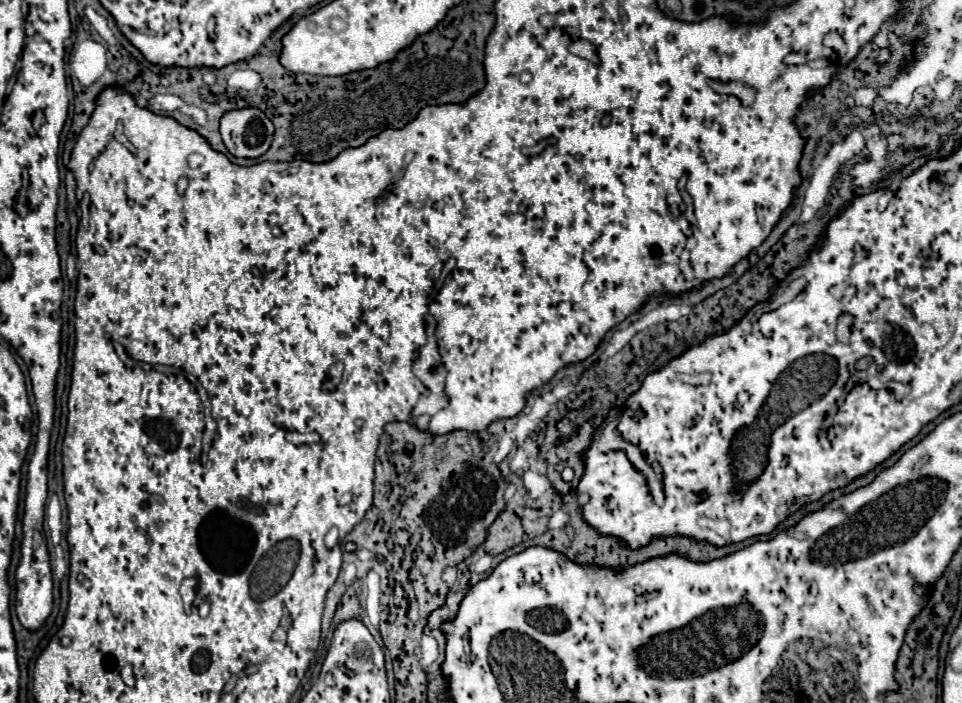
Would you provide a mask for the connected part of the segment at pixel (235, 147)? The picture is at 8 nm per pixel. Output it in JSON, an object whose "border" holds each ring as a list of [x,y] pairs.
{"border":[[[248,107],[226,113],[220,121],[220,133],[234,157],[256,159],[270,149],[274,125],[260,109]]]}

